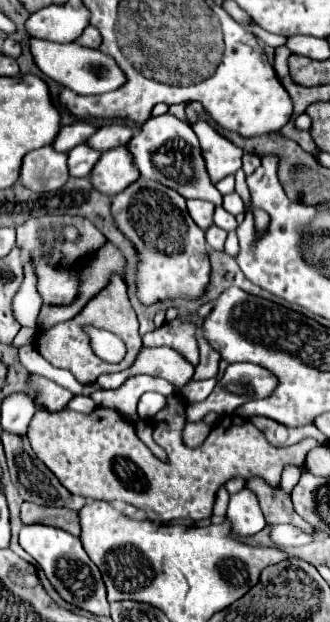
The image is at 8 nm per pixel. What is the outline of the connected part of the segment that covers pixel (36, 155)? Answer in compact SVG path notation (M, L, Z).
M52 146L32 150L24 156L20 170L22 186L34 192L50 192L62 188L68 178L66 154L54 152Z

